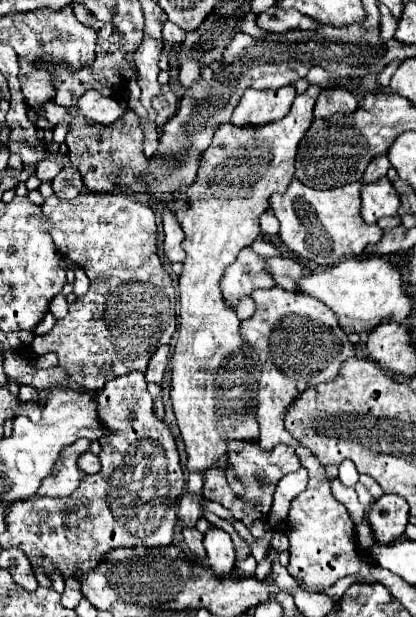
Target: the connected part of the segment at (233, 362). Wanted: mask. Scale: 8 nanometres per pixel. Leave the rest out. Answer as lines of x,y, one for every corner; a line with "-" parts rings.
311,85
303,95
295,97
291,111
281,119
265,125
243,125
237,127
233,123
223,123
217,127
213,135
213,143
201,157
201,167
197,171
195,181
183,191
173,193
173,207
179,219
179,225
185,233
183,249
187,253
183,261
183,273
179,275
179,331
171,357
171,401
177,417
177,425
181,429
181,439
187,449
187,469
189,471
205,471
213,463
225,461
227,443
233,439
241,441
257,441
257,391
261,365
257,351
241,337
241,321
233,309
225,303
221,295
221,277
225,269
233,263
237,253
243,247
249,247
259,235
259,217
269,209
269,199
273,193
283,193
295,171
295,155
297,145
303,139
305,131
313,121
313,107
317,95
323,87

